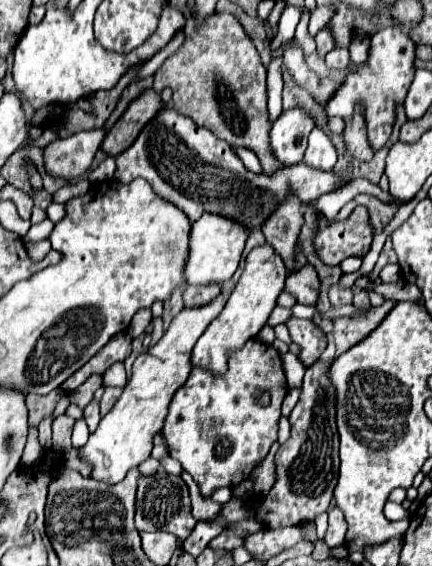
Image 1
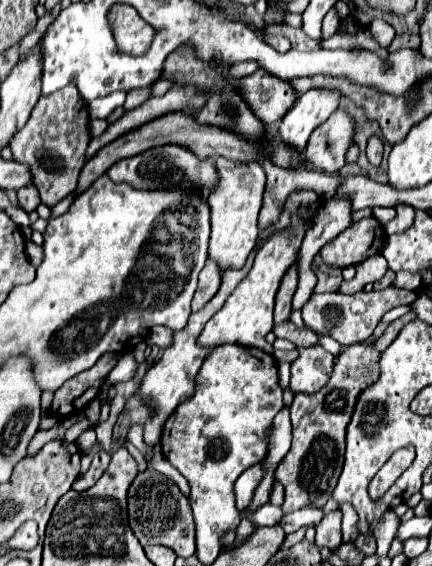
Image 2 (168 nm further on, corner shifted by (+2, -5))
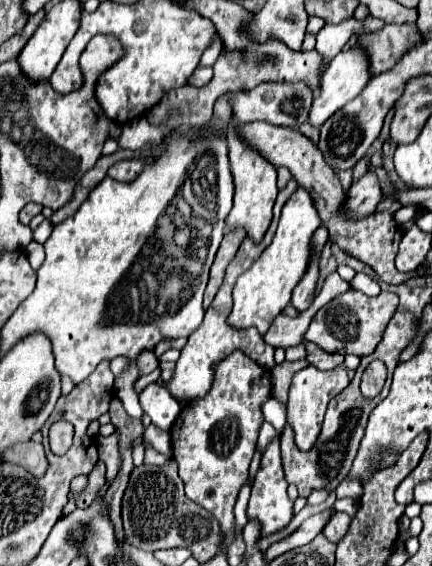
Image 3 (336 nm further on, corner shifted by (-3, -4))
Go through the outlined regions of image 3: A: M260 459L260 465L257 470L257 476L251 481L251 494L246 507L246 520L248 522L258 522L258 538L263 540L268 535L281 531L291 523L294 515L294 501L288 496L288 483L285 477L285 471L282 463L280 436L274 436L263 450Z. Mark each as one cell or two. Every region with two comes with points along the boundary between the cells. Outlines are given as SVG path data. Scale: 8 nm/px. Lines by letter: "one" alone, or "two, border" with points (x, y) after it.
A: one

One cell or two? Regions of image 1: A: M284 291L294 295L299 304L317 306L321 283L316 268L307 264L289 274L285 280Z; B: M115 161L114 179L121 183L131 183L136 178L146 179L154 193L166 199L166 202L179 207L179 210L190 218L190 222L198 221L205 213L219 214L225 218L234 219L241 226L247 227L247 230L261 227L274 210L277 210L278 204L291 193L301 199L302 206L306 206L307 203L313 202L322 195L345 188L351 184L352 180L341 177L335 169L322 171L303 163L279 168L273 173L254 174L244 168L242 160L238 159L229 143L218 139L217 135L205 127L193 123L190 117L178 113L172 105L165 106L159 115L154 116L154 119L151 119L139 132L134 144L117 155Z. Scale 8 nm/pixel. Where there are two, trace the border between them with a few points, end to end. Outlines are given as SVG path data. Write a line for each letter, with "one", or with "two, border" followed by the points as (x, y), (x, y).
A: one
B: one

